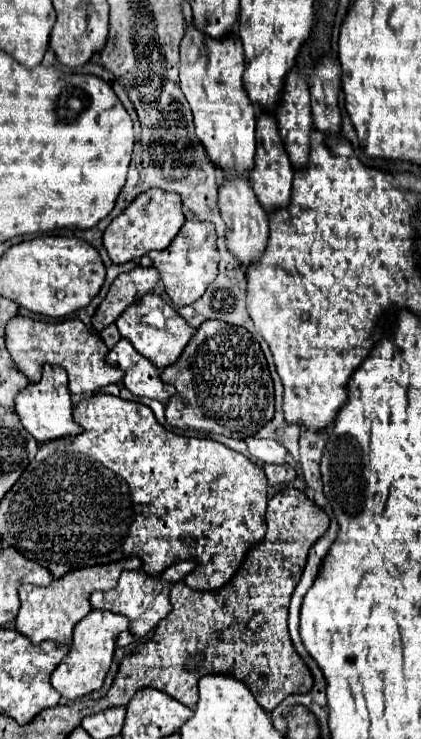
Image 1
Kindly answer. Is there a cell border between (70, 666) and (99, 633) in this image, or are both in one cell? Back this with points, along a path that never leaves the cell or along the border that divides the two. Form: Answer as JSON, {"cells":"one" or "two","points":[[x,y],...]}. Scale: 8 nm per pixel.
{"cells":"one","points":[[76,660],[84,650],[90,640]]}

